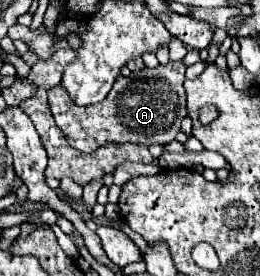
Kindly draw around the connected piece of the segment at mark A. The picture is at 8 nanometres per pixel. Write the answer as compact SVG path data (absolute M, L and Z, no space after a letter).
M177 60L177 62L169 62L169 64L159 64L157 68L143 68L143 70L137 70L137 72L131 72L129 74L129 80L115 80L111 92L107 94L107 98L95 106L77 106L69 92L57 84L53 86L47 94L49 94L49 108L53 112L53 118L57 122L57 126L63 130L67 142L77 148L79 152L83 154L89 154L109 142L117 142L117 144L123 144L123 142L135 142L135 144L145 144L145 146L151 146L151 144L169 144L175 140L177 132L181 130L181 122L183 118L187 116L187 108L185 108L185 88L183 88L183 82L185 82L185 64L183 60Z

